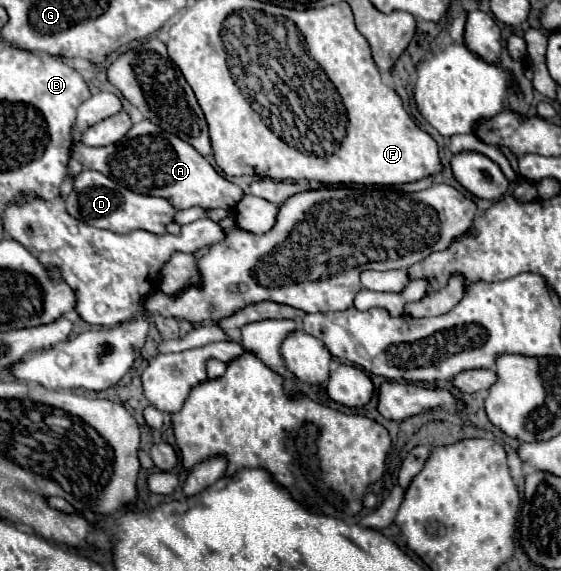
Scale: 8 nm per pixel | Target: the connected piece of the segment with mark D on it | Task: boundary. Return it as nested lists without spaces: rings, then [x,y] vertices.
[[[81,171],[75,177],[75,187],[67,197],[67,213],[75,219],[81,219],[87,225],[109,229],[115,233],[129,233],[133,229],[145,229],[151,233],[165,233],[165,225],[173,221],[175,209],[169,201],[161,197],[149,197],[133,193],[131,189],[115,185],[109,177],[99,171]]]

